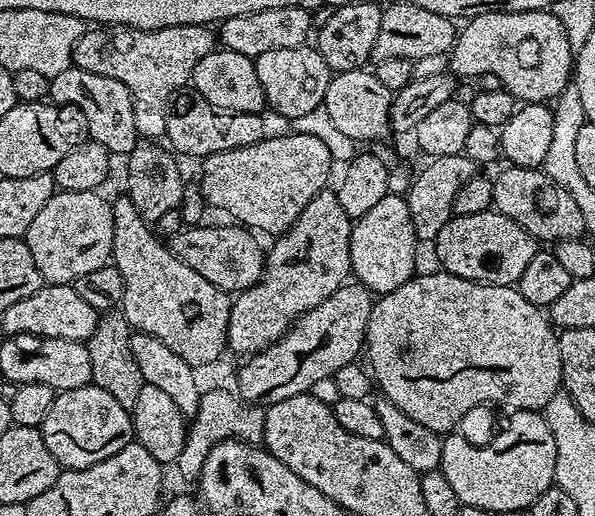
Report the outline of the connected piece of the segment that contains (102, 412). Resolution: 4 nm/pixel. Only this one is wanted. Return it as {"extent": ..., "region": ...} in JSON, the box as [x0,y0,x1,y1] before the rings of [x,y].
{"extent":[41,385,133,471],"region":[[[88,385],[58,392],[53,401],[53,409],[49,409],[49,415],[45,417],[41,430],[45,445],[49,445],[49,453],[53,453],[60,468],[76,471],[82,467],[97,465],[97,461],[105,461],[105,457],[113,457],[113,453],[125,449],[125,445],[132,443],[133,415],[121,405],[117,405],[116,399],[109,397],[105,389]]]}

